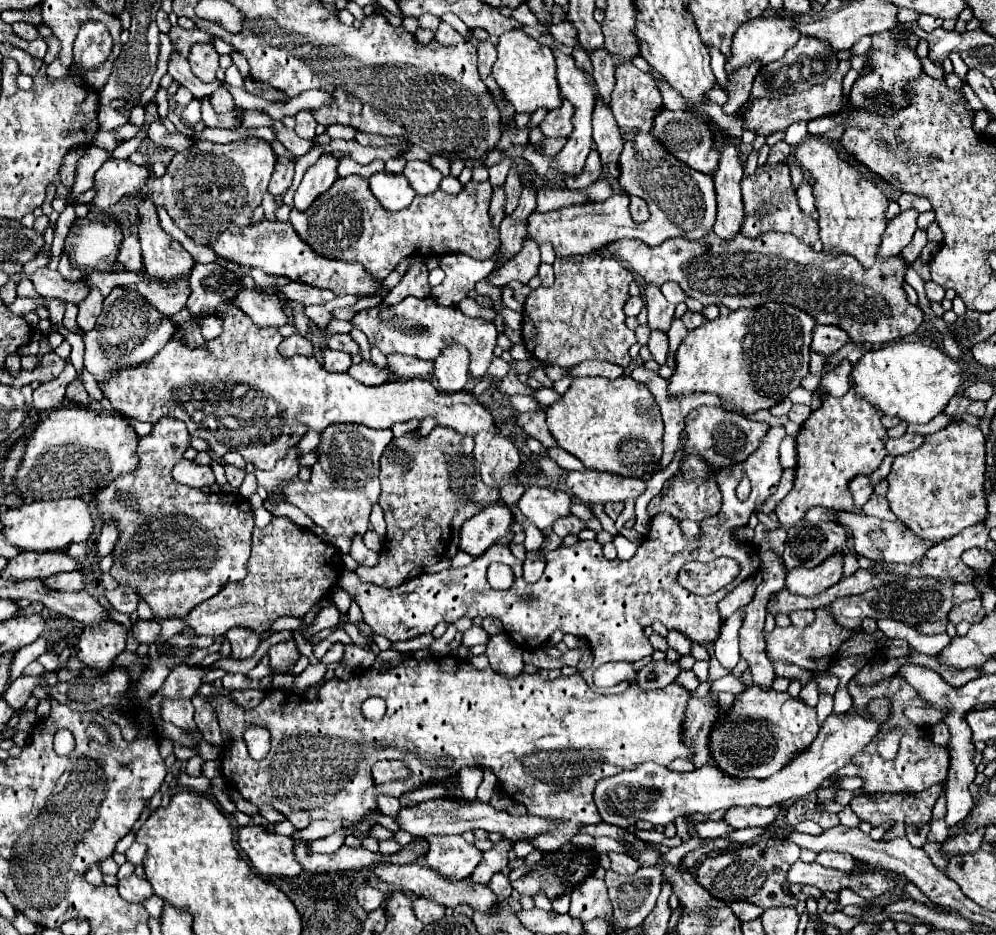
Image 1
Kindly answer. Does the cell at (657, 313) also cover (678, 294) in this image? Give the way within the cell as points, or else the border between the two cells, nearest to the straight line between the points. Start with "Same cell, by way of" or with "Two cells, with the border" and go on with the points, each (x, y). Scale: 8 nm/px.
Two cells, with the border (660, 286), (661, 292), (664, 294), (664, 297), (666, 297), (666, 299), (670, 303), (673, 303), (675, 306)

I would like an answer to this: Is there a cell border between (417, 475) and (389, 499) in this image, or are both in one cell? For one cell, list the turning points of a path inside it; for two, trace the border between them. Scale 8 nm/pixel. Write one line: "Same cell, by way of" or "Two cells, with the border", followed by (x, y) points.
Same cell, by way of (404, 501)

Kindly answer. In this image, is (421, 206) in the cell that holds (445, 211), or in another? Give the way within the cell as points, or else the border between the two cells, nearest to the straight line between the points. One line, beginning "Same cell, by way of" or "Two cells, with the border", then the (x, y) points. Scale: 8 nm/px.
Same cell, by way of (433, 210)

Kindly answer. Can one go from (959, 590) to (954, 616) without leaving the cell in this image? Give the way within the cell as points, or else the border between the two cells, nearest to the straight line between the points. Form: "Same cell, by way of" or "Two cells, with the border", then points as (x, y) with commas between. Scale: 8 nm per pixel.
Two cells, with the border (953, 606), (961, 605), (962, 603), (971, 601), (972, 599), (980, 598)

